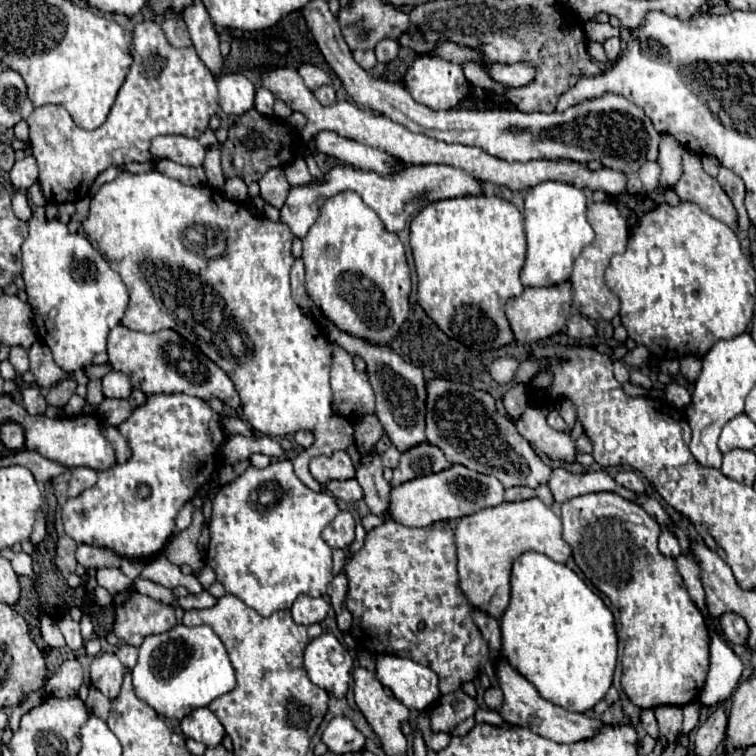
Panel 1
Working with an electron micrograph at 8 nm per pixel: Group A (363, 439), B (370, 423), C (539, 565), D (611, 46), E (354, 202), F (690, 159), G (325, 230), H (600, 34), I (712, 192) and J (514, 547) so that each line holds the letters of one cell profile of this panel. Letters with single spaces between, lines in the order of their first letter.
A B
C
D
E G
F I
H
J

